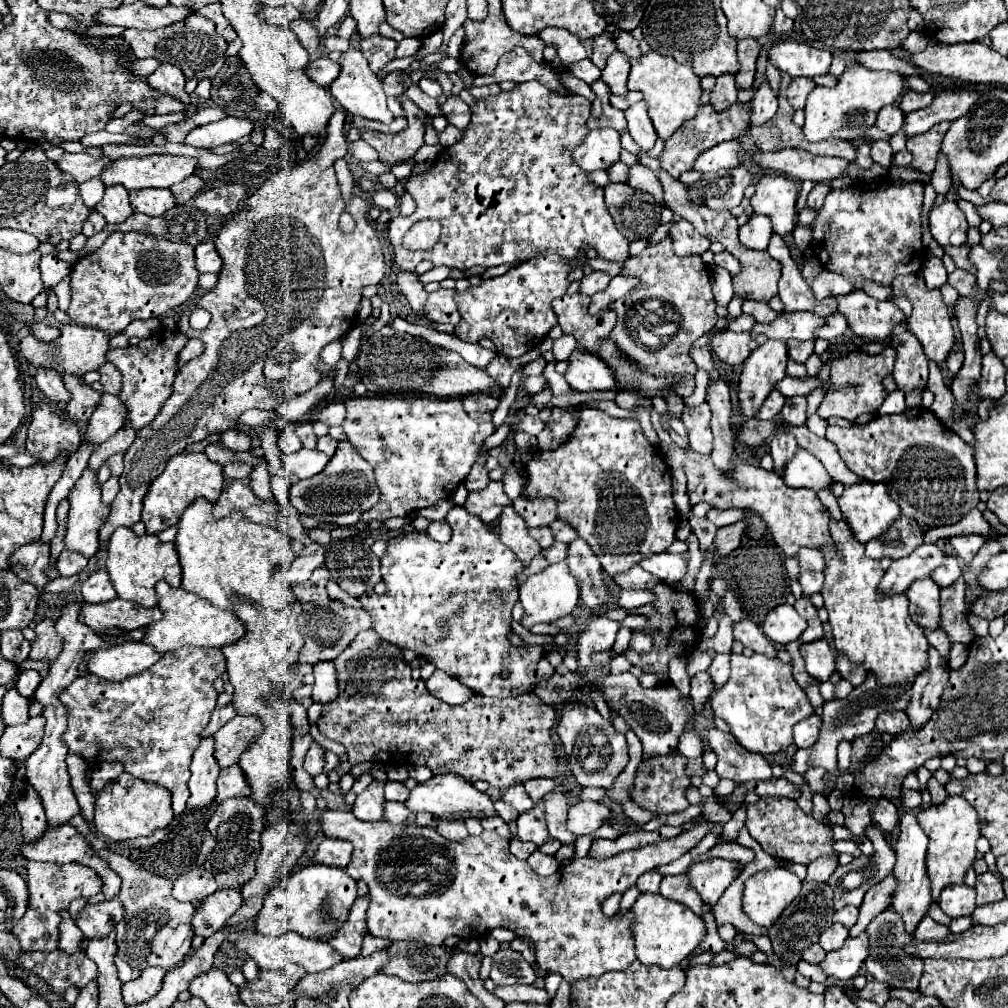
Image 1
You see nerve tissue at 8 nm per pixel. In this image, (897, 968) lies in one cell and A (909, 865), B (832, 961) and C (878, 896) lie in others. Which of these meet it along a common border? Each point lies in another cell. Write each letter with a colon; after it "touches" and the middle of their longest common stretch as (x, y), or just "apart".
A: touches (901, 920)
B: touches (869, 949)
C: touches (875, 916)

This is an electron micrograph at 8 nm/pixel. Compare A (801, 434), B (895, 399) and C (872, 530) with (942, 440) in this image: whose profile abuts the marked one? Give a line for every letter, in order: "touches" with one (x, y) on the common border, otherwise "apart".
A: touches (843, 458)
B: touches (892, 413)
C: touches (889, 492)

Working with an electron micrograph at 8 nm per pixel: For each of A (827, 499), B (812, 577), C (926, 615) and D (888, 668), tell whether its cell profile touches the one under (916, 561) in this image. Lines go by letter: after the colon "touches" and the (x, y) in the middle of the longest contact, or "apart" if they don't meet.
A: apart
B: apart
C: touches (914, 581)
D: touches (889, 594)

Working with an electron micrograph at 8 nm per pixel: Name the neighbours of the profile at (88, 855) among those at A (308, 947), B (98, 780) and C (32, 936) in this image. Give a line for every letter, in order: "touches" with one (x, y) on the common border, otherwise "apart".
A: apart
B: apart
C: touches (71, 862)

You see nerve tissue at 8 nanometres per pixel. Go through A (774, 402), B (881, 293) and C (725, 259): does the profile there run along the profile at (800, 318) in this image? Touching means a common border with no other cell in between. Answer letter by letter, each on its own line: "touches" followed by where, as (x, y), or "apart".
A: apart
B: apart
C: apart

